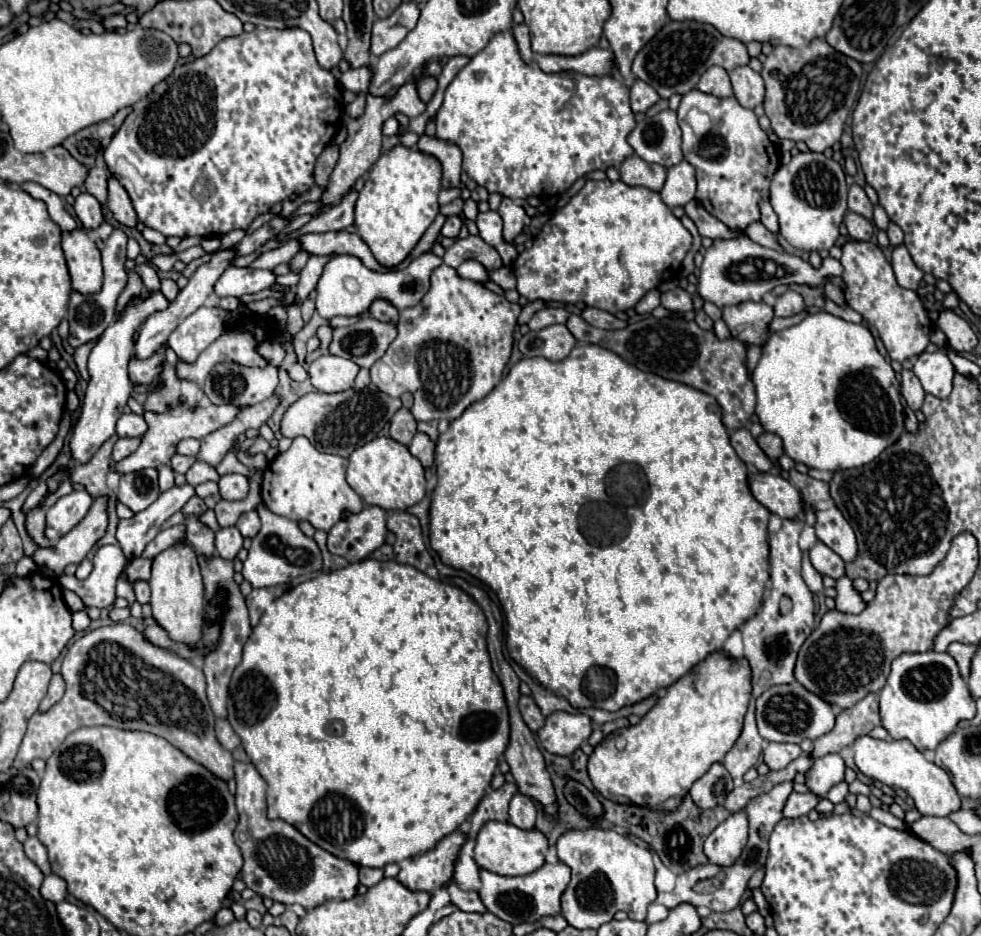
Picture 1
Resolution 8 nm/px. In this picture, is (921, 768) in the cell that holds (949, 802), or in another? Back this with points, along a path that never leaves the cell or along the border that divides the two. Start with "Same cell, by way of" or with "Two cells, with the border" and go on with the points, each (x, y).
Same cell, by way of (933, 785)

